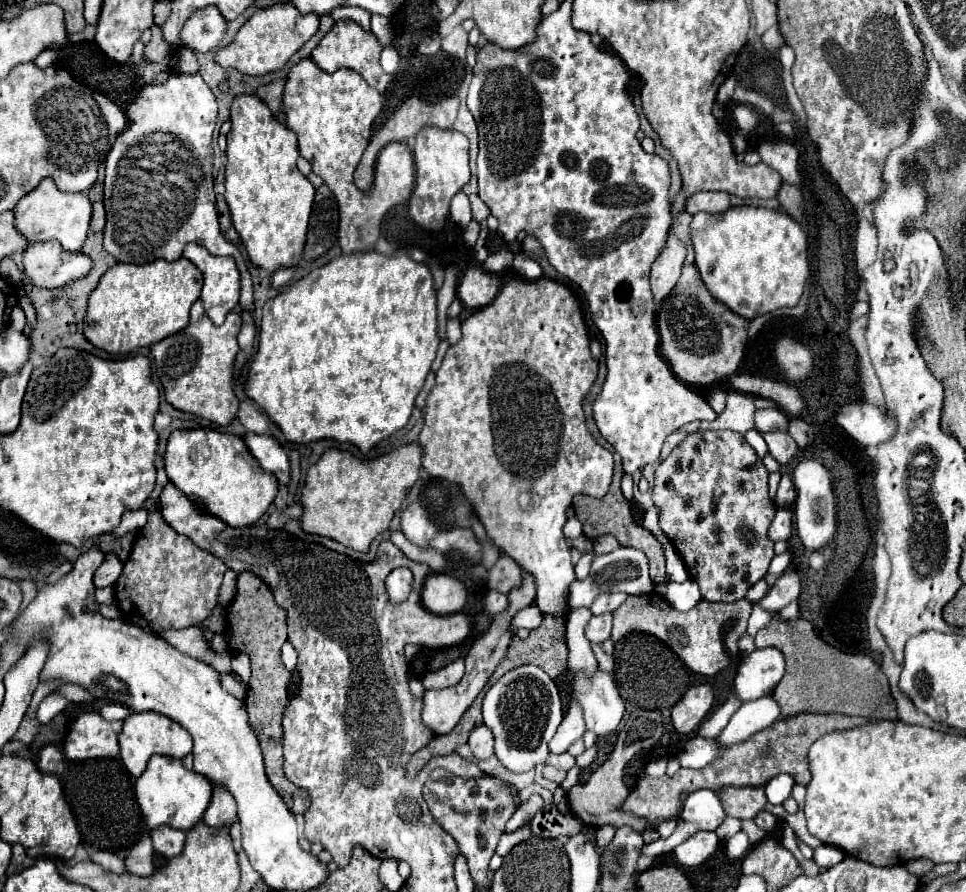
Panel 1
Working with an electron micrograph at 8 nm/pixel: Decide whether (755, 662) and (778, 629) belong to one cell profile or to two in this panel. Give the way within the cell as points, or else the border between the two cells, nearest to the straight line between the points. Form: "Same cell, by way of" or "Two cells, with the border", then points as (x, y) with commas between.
Two cells, with the border (756, 649), (778, 648), (783, 653), (784, 661), (786, 662), (783, 679), (777, 684), (771, 696)

